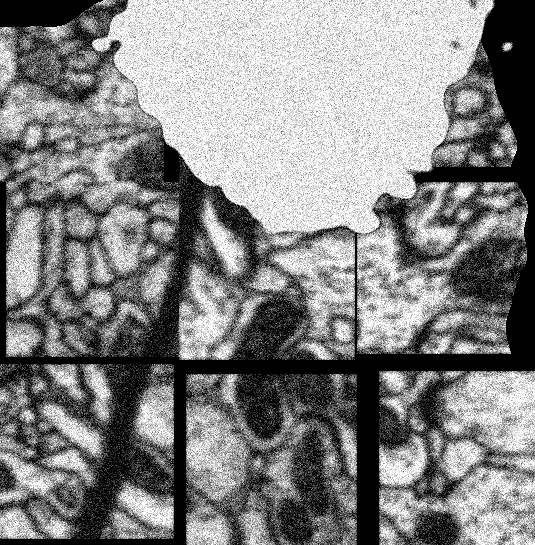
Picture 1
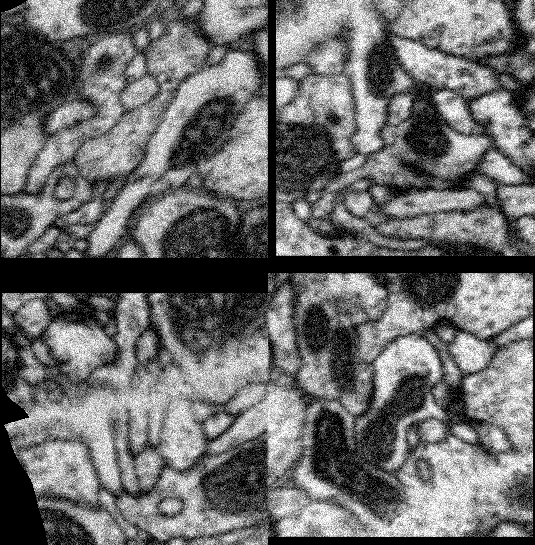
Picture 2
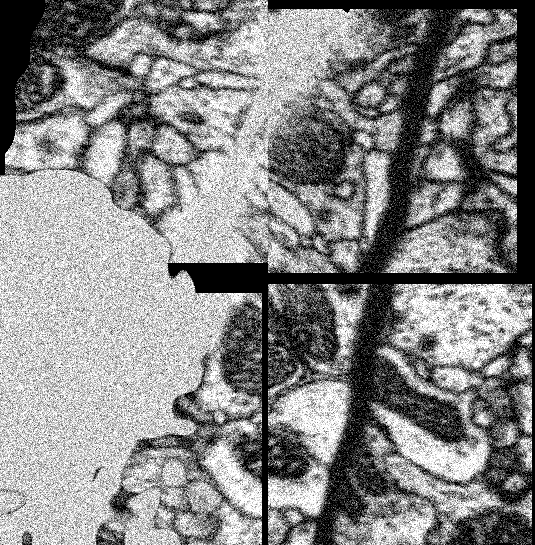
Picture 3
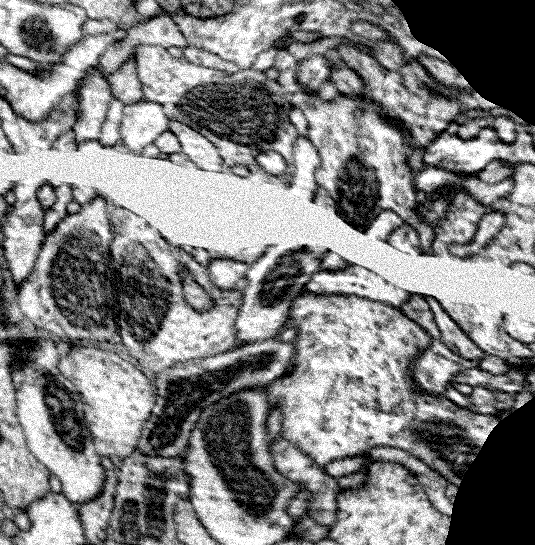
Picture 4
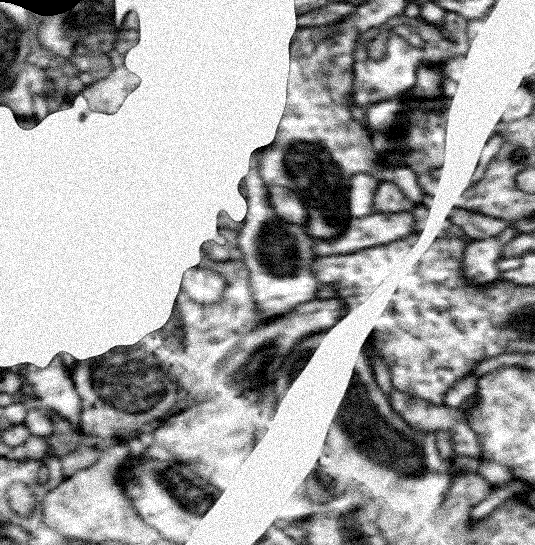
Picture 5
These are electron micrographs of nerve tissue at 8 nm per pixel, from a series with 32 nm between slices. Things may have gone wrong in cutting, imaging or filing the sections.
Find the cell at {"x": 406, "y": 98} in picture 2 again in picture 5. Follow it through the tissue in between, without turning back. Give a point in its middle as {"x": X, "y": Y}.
{"x": 289, "y": 206}

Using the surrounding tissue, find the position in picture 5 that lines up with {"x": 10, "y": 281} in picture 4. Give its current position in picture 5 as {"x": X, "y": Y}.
{"x": 64, "y": 417}

